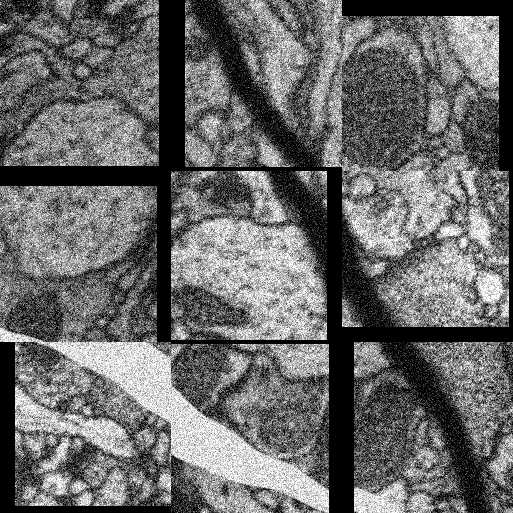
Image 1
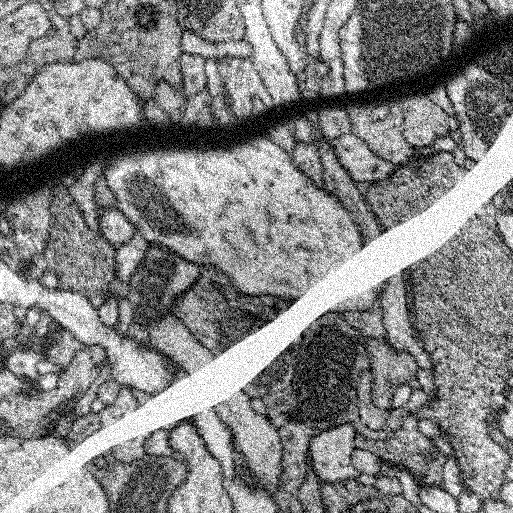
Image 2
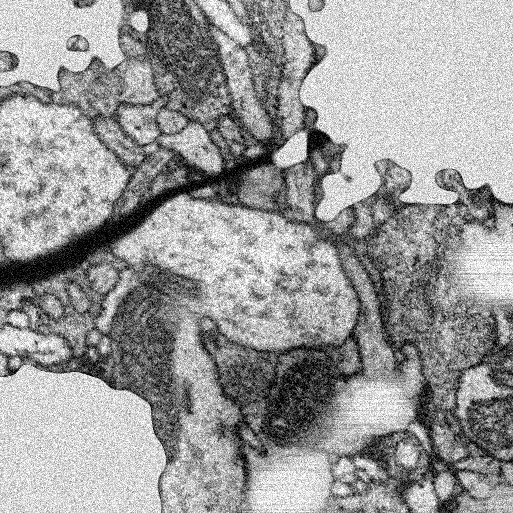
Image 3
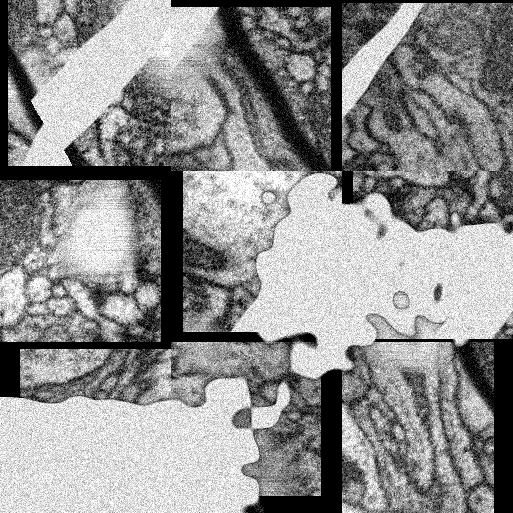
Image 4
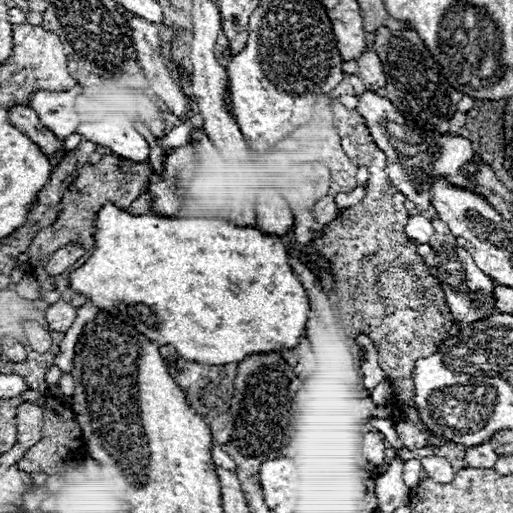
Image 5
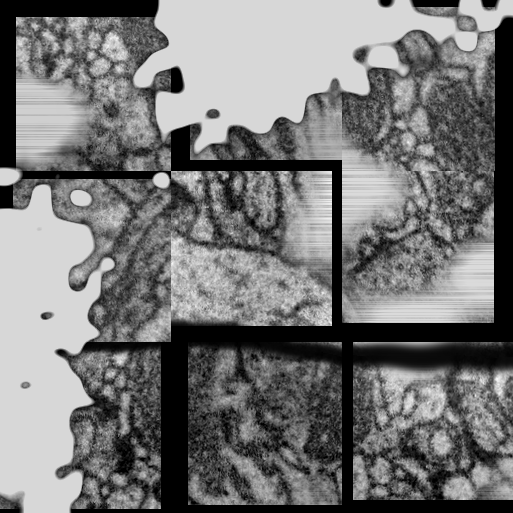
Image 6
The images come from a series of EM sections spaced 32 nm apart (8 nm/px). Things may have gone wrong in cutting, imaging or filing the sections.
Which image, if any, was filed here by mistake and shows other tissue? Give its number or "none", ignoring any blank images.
none

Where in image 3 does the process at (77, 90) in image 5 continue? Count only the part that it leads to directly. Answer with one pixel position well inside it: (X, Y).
(140, 122)

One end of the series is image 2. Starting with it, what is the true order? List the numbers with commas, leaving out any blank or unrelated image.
2, 1, 4, 6, 3, 5

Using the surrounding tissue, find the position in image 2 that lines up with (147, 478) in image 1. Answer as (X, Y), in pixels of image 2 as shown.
(109, 358)

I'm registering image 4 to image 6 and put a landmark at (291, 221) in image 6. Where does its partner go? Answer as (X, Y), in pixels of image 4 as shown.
(446, 487)

